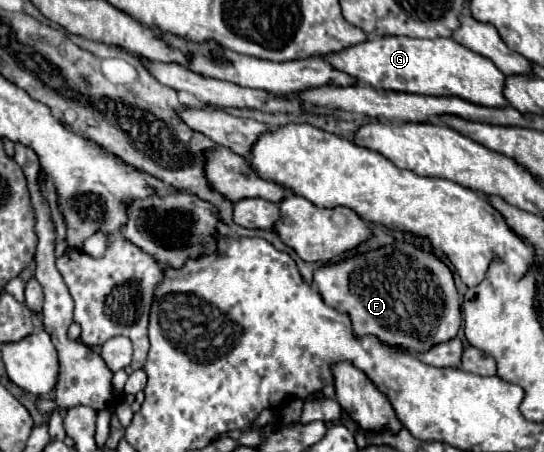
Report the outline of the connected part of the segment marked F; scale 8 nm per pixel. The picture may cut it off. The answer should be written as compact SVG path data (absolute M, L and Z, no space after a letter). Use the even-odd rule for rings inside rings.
M401 240L335 264L325 264L315 270L313 284L331 308L351 316L355 336L373 334L385 344L401 346L411 352L427 352L431 346L455 338L461 328L461 304L451 270L435 254Z

